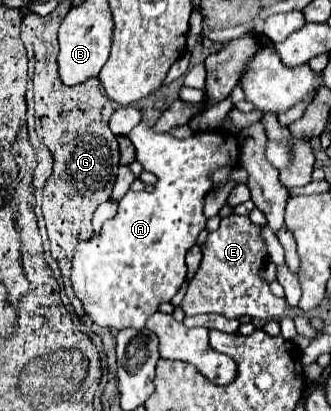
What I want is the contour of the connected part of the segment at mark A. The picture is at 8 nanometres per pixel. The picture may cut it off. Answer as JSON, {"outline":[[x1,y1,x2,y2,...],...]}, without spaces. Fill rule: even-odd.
{"outline":[[138,123,130,133,128,133,130,141,134,143,136,147,136,159,142,163,142,167,146,171,152,171,156,177,158,177,158,183,154,187,152,193,126,193,124,199,118,203,118,213,114,219,106,221,104,227,102,227,102,233,86,243,80,243,74,251,74,257,72,257,72,287,74,287,74,293,80,297,80,301,84,303,84,309,86,309,86,315,90,315,90,319,94,323,98,323,100,327,114,327,114,329,124,329,124,327,134,327,134,329,142,329,148,321,150,315,154,315,158,311,158,305,164,303,164,301,170,301,178,289,182,287,182,283,186,281,186,253,196,245,196,239,200,235,200,231,206,227,206,217,202,213,204,209,204,197,208,195,208,191,212,191,214,183,212,183,212,171,220,169,220,167,236,167,236,161,238,161,238,155,240,155,240,149,238,149,238,135,232,133,230,129,226,127,216,127,216,129,206,129,206,131,196,131,194,135,190,135,188,139,176,139,172,137,170,133,156,133,154,129,148,129,146,123]]}

